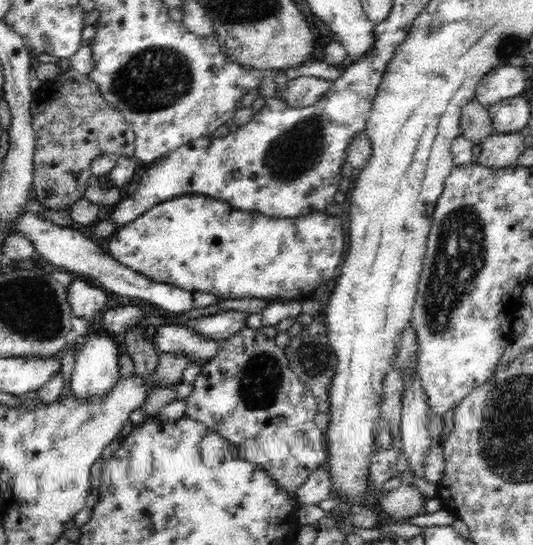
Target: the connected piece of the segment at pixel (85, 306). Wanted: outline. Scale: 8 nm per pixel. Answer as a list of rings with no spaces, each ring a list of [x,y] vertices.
[[[80,278],[72,280],[66,290],[66,299],[70,303],[73,316],[84,318],[88,325],[108,309],[109,296],[106,290],[95,284],[90,286]]]

